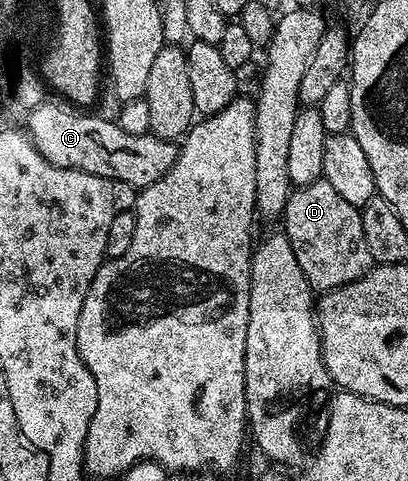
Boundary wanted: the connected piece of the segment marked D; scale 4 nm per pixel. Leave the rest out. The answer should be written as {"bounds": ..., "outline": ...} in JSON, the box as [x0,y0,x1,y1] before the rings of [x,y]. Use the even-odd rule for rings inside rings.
{"bounds":[285,180,375,292],"outline":[[[324,180],[291,189],[286,202],[285,222],[286,239],[292,244],[292,252],[296,252],[300,268],[304,268],[310,289],[315,292],[352,284],[375,265],[364,238],[361,209],[348,204],[348,200],[342,199],[332,189],[332,184]]]}

